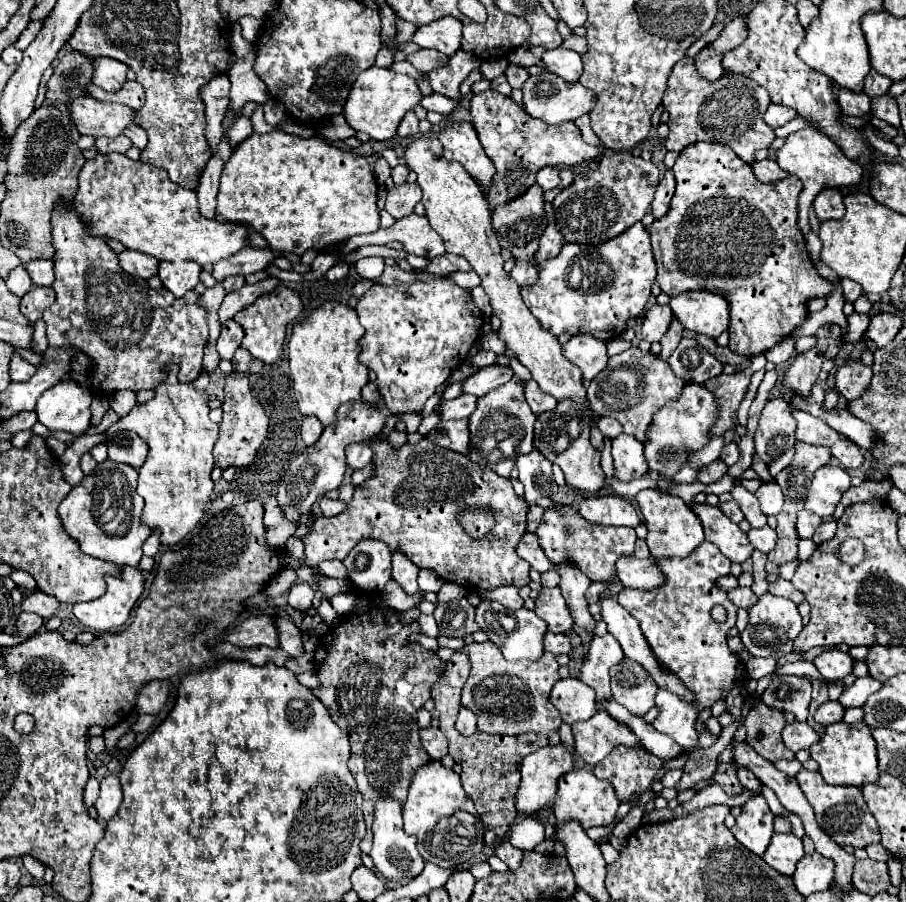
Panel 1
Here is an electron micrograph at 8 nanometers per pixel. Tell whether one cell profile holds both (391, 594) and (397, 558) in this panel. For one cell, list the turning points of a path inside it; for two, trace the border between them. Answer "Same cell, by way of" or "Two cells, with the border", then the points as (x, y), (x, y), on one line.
Two cells, with the border (391, 580), (396, 581), (396, 583), (400, 585), (400, 587), (408, 595), (415, 595), (418, 591), (422, 590)

